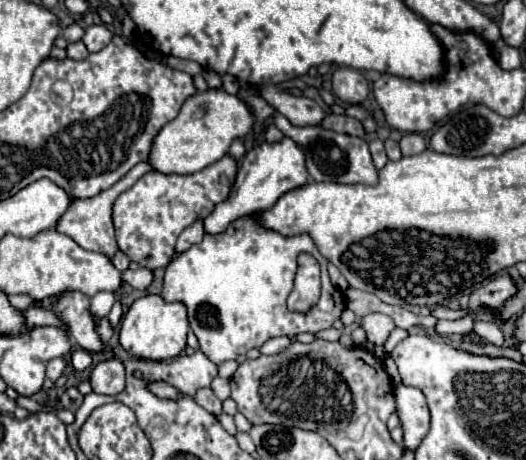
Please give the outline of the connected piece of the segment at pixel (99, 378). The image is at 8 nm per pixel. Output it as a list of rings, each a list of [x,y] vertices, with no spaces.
[[[110,359],[110,361],[98,363],[90,375],[90,383],[92,383],[94,393],[102,393],[102,395],[122,393],[126,385],[126,371],[124,371],[122,361]]]

